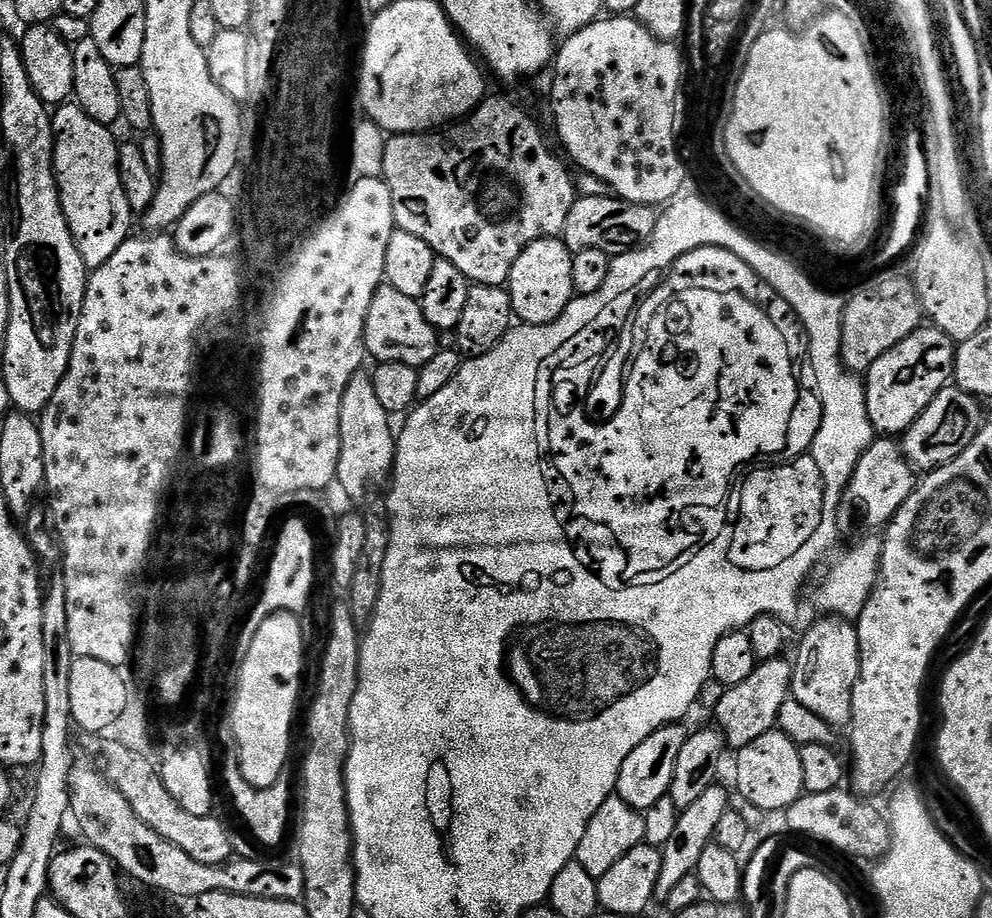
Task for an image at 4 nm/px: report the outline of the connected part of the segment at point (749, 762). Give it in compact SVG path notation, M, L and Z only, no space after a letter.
M773 730L754 738L750 746L739 749L736 756L736 789L739 795L745 796L754 806L761 808L764 813L772 812L783 813L786 808L797 802L801 795L805 793L804 783L802 782L802 754L800 745L792 741L786 734L779 730Z

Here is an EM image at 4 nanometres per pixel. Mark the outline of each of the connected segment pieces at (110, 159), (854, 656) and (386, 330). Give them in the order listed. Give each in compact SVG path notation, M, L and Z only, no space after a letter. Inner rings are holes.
M75 102L61 104L51 113L52 135L52 162L56 174L56 185L60 188L60 205L64 217L72 231L74 242L82 254L82 262L90 270L95 270L129 239L134 213L130 210L130 202L126 202L126 194L122 190L122 182L118 174L118 140L112 137L113 129L106 124L94 122L86 110L82 110Z
M835 614L825 615L800 640L800 649L796 652L796 660L792 664L791 699L797 700L816 714L818 718L831 726L851 725L852 703L854 702L854 686L860 677L860 643L853 621L845 620Z
M381 286L370 302L370 310L366 314L366 330L364 346L369 357L379 362L406 362L406 366L414 366L419 370L438 351L436 344L437 331L426 322L426 314L422 314L420 301L406 294L398 294L398 290Z

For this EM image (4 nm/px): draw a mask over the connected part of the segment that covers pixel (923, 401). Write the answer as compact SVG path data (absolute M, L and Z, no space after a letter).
M921 326L867 368L868 417L881 437L899 437L922 414L922 410L930 406L932 399L949 387L956 371L956 350L957 345L942 329Z

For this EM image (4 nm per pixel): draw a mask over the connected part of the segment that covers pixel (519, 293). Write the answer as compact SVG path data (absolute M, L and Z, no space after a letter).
M560 238L536 240L522 250L506 285L515 319L520 324L549 324L564 313L566 306L574 299L570 278L573 255Z

